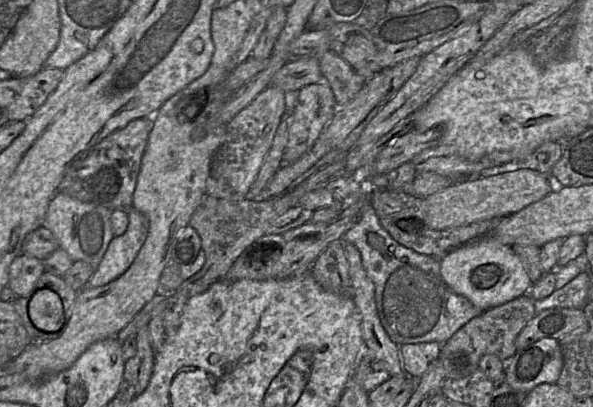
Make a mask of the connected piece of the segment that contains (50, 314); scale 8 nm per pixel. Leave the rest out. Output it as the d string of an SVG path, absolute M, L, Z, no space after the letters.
M47 288L33 293L28 303L28 315L40 331L55 332L65 325L62 301L56 292Z

